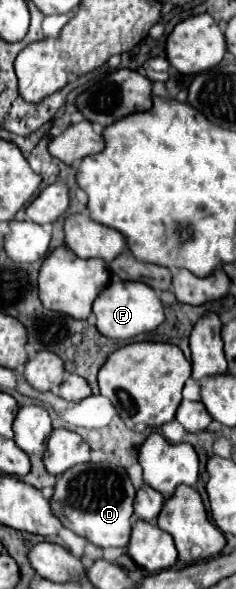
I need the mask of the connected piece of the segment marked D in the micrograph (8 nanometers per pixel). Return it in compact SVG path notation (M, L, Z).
M82 463L58 477L50 505L64 527L96 547L126 547L132 527L134 493L136 489L124 467L112 463Z

